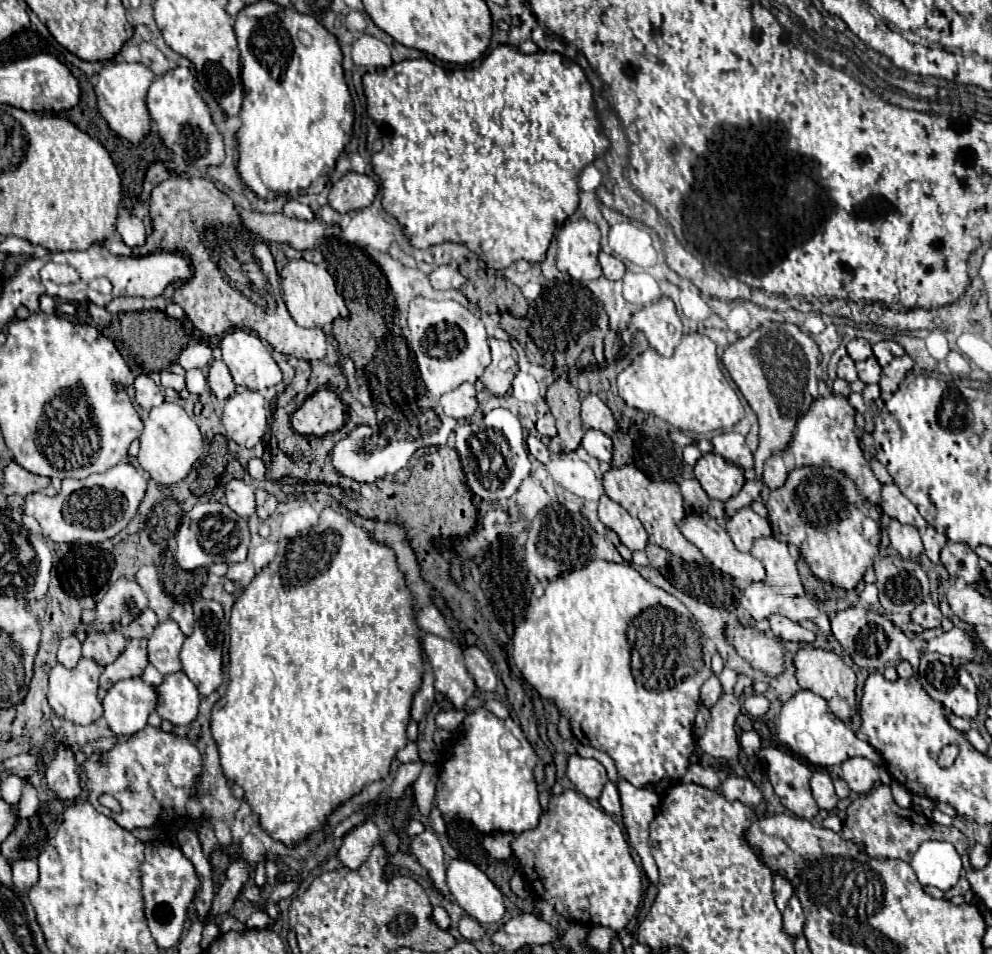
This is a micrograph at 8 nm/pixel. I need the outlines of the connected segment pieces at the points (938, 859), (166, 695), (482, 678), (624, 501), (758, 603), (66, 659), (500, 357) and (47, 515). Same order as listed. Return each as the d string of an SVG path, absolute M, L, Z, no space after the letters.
M930 840L922 842L910 860L922 886L936 886L940 890L950 890L958 884L963 864L960 854L950 842Z
M184 672L168 674L162 684L152 688L156 690L156 712L162 720L170 720L174 726L184 726L196 718L200 694Z
M466 648L464 650L464 662L468 672L472 674L476 686L482 692L496 692L496 684L498 684L498 676L492 668L492 662L486 658L486 654L480 648Z
M622 466L622 468L612 468L610 472L604 474L604 490L630 516L636 516L642 522L642 526L648 532L650 544L656 544L686 562L708 564L708 560L700 554L700 550L696 550L696 546L682 536L680 524L686 518L686 506L680 494L680 486L676 482L670 482L670 480L654 482L654 480L648 480L638 468Z
M768 536L768 538L758 538L750 550L752 556L756 556L764 568L766 568L766 576L768 580L764 584L752 584L750 588L746 588L742 592L742 598L740 598L740 608L746 610L746 614L752 618L752 620L764 620L764 618L770 618L772 614L780 614L780 616L786 616L790 620L812 620L818 624L818 628L824 632L824 634L832 634L830 632L830 620L824 612L818 610L818 606L814 602L810 602L806 596L804 596L804 588L802 588L802 582L800 582L800 576L798 576L798 570L796 570L796 560L792 558L788 546L784 542L780 542L778 538L774 536Z
M74 634L68 636L68 638L64 638L62 644L60 644L60 648L58 648L58 662L62 666L66 666L66 668L74 668L78 664L80 656L82 656L80 640Z
M494 338L490 340L490 350L492 350L492 364L484 370L480 380L488 392L492 392L494 396L502 396L510 390L512 380L518 372L518 354L510 342Z
M120 462L114 468L110 468L106 474L92 474L84 480L62 480L62 488L54 498L48 498L44 494L32 494L30 498L26 496L26 504L24 504L24 512L32 514L40 526L42 526L42 534L52 540L52 542L104 542L108 538L114 538L118 532L122 532L128 522L134 518L142 498L146 494L146 478L128 462Z

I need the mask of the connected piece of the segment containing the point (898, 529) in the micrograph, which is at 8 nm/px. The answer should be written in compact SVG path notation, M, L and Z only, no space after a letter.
M892 520L890 528L888 528L888 536L890 536L892 548L898 550L904 560L918 560L918 556L924 552L920 534L914 526L900 524L898 520Z

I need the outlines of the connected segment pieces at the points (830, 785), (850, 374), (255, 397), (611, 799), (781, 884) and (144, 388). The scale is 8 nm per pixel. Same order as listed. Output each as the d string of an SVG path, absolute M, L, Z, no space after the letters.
M814 772L812 780L810 780L810 788L812 788L812 796L820 808L824 808L824 810L836 808L838 796L834 794L834 782L828 776L828 772Z
M844 356L838 364L838 378L846 380L846 382L854 382L858 376L856 376L856 366L854 366L854 360L850 356Z
M236 392L226 400L222 410L222 422L228 436L244 446L252 448L266 432L266 402L258 392Z
M606 782L604 790L602 790L602 796L598 798L602 810L606 814L620 814L620 796L618 796L618 788L616 784L612 782Z
M776 874L774 878L774 900L780 912L784 912L784 906L788 906L788 898L792 898L792 886L788 880Z
M140 374L134 380L134 390L136 390L136 402L144 408L144 410L152 410L154 406L160 406L164 402L164 394L160 392L160 388L154 384L152 378L148 378L146 374Z

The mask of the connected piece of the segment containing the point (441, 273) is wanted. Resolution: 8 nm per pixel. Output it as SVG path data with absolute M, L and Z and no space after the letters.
M438 266L432 274L430 274L430 284L438 290L438 292L450 292L440 290L460 290L466 284L466 278L452 266Z

